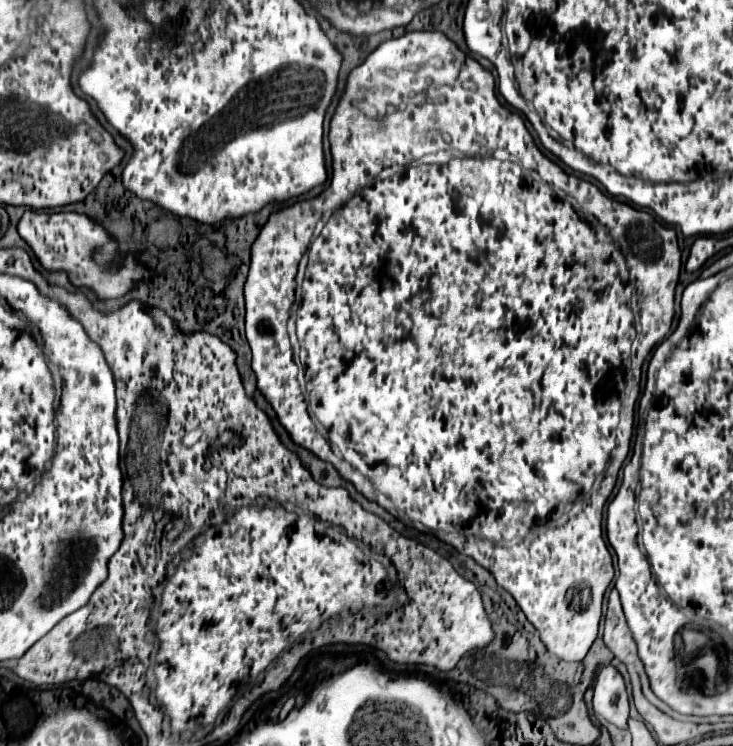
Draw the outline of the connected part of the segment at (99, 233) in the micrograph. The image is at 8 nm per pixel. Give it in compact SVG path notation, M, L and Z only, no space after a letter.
M26 210L18 222L18 234L34 250L34 254L38 256L38 260L42 262L44 268L68 272L68 278L74 286L88 286L90 290L94 290L98 294L98 298L118 298L132 288L134 280L150 276L150 272L146 272L146 268L142 268L130 256L126 258L126 262L120 270L116 268L116 264L98 266L92 260L92 252L94 252L94 248L102 246L108 240L108 232L84 214L76 214L76 212L46 214L46 212Z

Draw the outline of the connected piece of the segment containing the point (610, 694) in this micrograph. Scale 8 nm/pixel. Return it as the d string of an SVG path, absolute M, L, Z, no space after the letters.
M604 666L598 674L594 686L592 708L596 718L604 718L620 730L626 728L628 722L628 694L624 686L624 678L614 666Z

